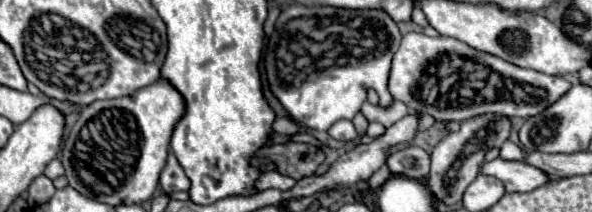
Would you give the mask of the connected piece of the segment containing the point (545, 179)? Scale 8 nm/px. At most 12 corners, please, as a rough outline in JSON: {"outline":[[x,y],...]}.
{"outline":[[499,157],[481,173],[503,181],[507,193],[529,193],[549,175],[525,163]]}

